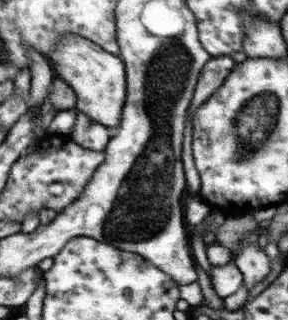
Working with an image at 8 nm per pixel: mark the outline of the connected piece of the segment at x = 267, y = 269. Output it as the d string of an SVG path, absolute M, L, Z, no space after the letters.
M257 243L238 248L235 263L243 275L245 287L251 291L257 287L269 273L271 273L271 260Z

